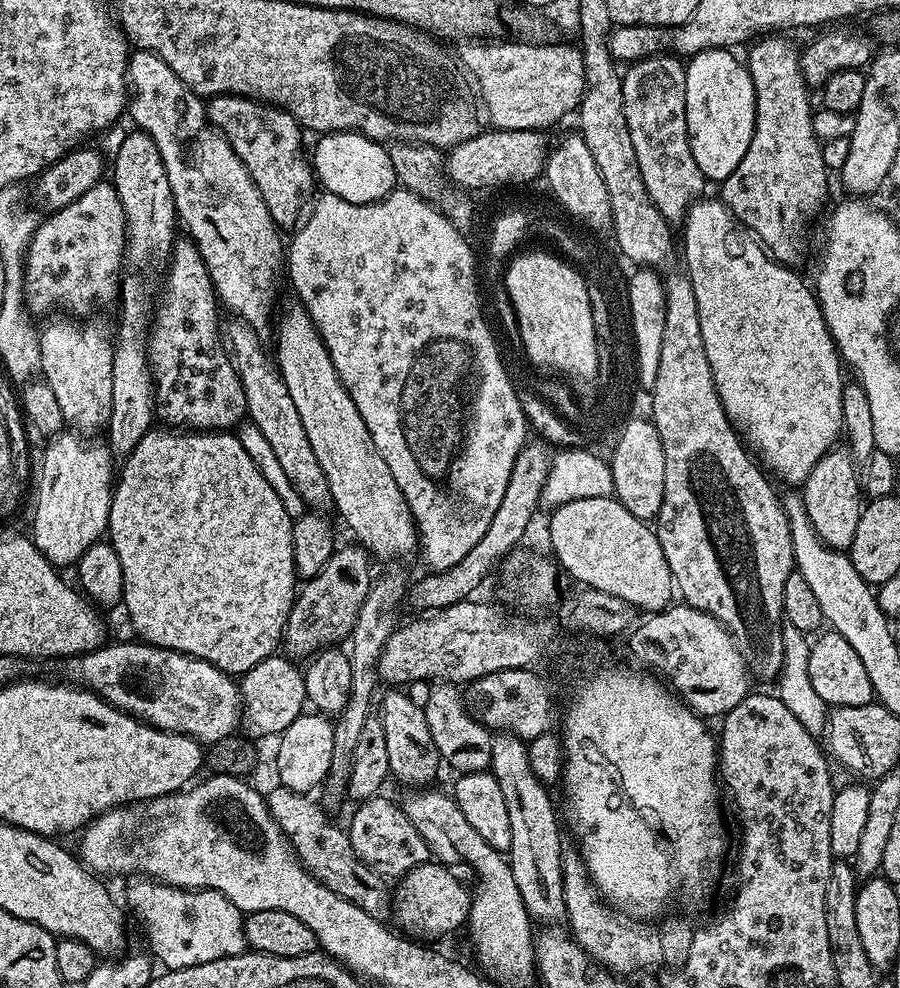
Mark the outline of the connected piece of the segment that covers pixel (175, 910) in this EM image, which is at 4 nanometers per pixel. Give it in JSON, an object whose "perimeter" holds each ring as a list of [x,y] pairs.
{"perimeter":[[[141,876],[128,883],[126,902],[142,918],[150,948],[165,969],[185,969],[236,956],[245,949],[244,914],[220,891],[171,887]]]}

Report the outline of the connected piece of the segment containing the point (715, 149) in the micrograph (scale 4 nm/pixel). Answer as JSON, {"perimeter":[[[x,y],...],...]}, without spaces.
{"perimeter":[[[708,48],[691,57],[686,64],[686,126],[694,162],[698,162],[698,170],[702,170],[705,181],[722,182],[727,176],[734,174],[734,166],[742,162],[746,146],[750,146],[755,125],[756,95],[745,61],[741,57],[739,60],[727,48]]]}

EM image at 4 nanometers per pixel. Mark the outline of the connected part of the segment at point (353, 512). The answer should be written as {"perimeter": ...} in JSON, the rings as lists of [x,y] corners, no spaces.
{"perimeter":[[[303,306],[295,307],[285,310],[284,317],[276,328],[274,363],[280,377],[286,382],[286,390],[290,390],[290,398],[298,409],[298,418],[302,418],[302,427],[306,430],[306,438],[310,440],[310,446],[314,450],[314,458],[318,458],[318,466],[322,466],[322,474],[326,474],[335,511],[340,511],[340,516],[348,523],[349,530],[357,536],[355,539],[359,547],[371,553],[377,561],[380,559],[400,562],[396,560],[417,551],[416,520],[402,490],[398,490],[398,482],[394,482],[394,474],[390,474],[390,466],[386,466],[382,454],[378,454],[374,438],[370,438],[370,430],[366,430],[366,422],[362,422],[362,414],[358,414],[358,406],[354,406],[346,386],[342,386],[338,370],[334,370],[334,362],[318,330],[312,325],[308,311]]]}

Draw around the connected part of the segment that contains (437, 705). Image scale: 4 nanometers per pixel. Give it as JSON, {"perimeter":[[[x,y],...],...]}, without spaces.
{"perimeter":[[[436,682],[429,688],[432,689],[429,690],[428,697],[422,700],[422,707],[441,761],[461,775],[487,771],[492,763],[491,731],[473,719],[465,697],[457,685]]]}

